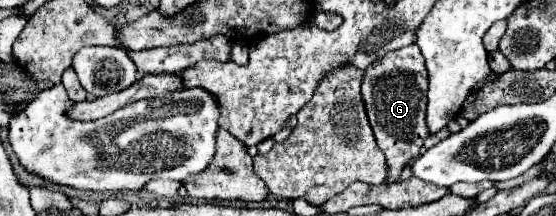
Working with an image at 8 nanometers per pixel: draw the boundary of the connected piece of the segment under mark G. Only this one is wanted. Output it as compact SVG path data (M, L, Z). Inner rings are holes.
M417 45L403 47L399 51L385 53L379 63L373 63L361 83L361 95L365 101L369 123L375 131L375 139L379 149L387 157L389 179L387 183L395 183L403 171L403 167L419 155L423 141L427 139L427 69L423 55Z

